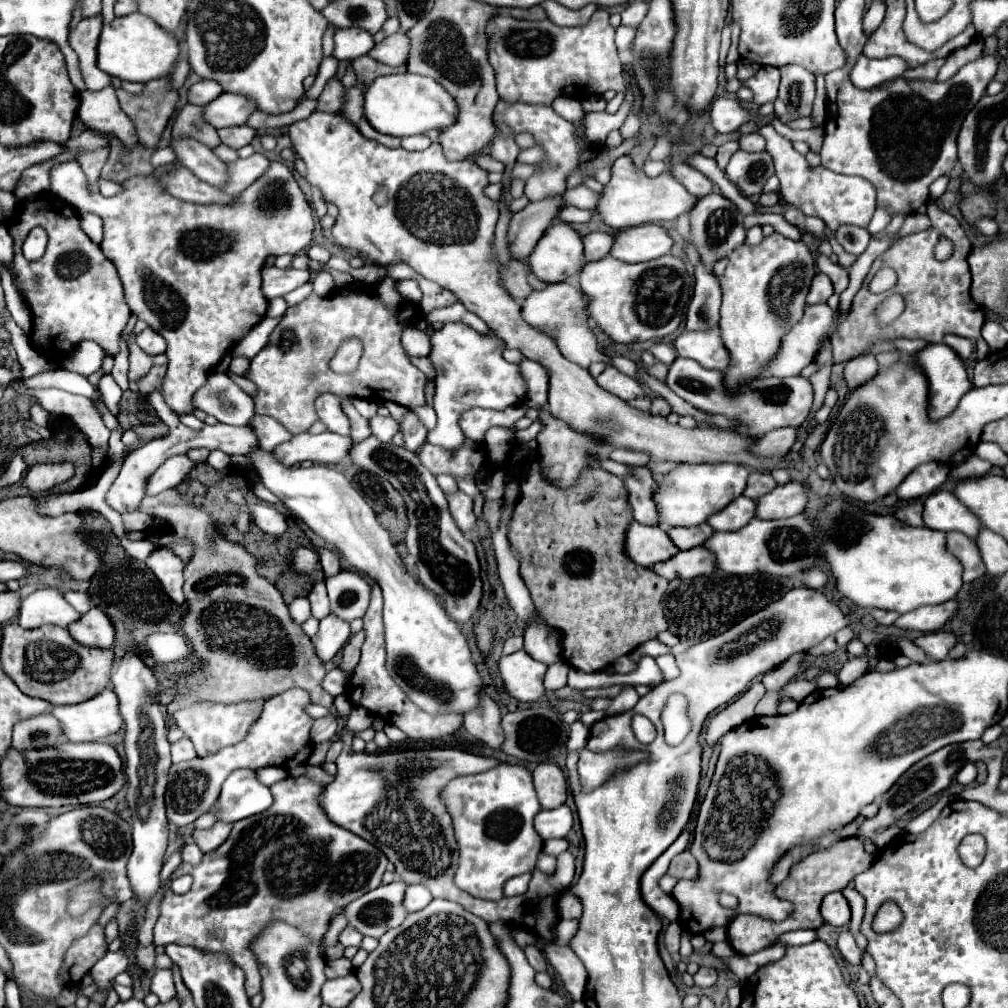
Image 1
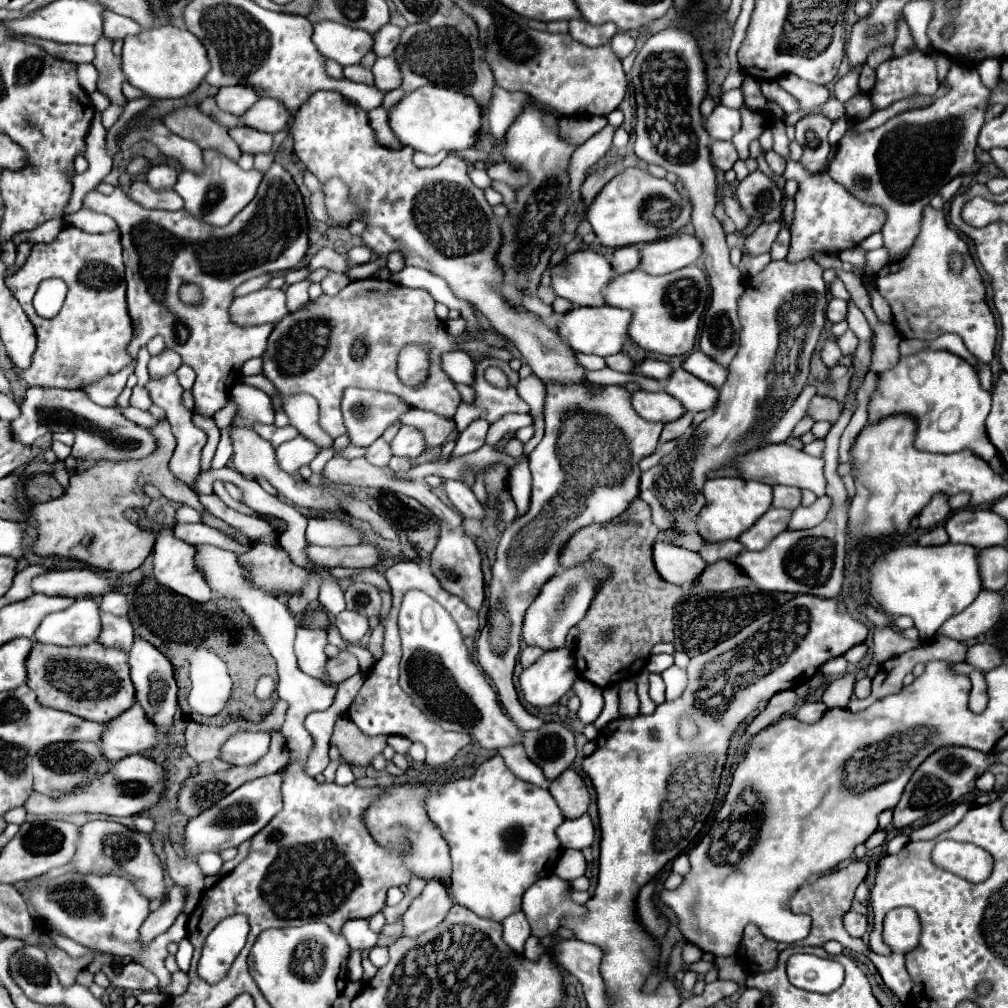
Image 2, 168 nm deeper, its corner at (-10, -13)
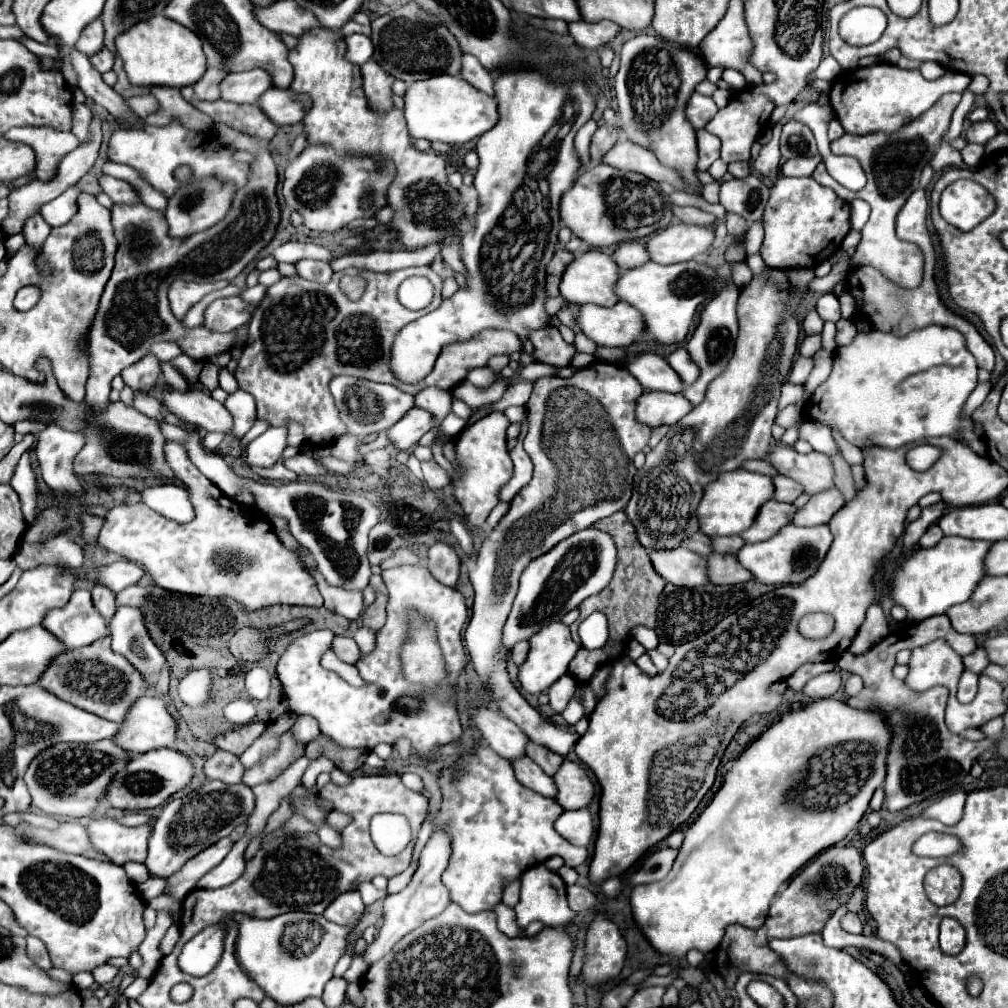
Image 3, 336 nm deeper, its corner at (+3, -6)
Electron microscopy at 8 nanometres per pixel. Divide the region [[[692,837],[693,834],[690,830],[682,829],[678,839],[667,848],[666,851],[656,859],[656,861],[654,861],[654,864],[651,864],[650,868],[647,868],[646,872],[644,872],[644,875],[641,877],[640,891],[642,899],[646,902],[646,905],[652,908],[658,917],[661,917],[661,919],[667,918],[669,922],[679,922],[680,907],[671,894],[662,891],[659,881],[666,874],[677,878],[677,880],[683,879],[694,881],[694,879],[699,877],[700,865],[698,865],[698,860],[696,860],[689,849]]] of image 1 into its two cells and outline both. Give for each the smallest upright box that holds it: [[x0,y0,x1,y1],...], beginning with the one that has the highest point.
[[640,829,693,922],[667,849,700,880]]

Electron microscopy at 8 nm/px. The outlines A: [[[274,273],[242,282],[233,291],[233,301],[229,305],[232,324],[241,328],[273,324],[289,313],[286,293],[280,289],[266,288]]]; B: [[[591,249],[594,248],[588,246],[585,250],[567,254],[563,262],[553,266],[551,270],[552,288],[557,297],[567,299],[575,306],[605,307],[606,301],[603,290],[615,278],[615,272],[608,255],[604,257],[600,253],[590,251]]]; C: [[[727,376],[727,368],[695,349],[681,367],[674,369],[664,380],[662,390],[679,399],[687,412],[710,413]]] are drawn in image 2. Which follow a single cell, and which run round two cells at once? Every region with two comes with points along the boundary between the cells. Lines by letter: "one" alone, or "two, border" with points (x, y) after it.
A: two, border (265, 287), (249, 292), (233, 298)
B: one
C: two, border (681, 365), (685, 370), (711, 384), (718, 390)

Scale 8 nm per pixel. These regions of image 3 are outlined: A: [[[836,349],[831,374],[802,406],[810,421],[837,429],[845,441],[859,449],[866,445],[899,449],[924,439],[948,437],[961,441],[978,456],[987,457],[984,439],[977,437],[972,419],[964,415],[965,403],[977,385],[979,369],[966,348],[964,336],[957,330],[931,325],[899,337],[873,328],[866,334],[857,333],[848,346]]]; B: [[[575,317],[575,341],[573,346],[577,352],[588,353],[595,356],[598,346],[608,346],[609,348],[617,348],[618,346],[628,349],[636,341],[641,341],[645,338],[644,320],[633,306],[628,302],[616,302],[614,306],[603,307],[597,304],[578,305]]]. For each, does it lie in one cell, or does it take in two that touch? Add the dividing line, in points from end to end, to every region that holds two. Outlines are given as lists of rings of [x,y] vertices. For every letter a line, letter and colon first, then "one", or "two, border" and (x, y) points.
A: one
B: two, border (576, 333), (582, 331), (598, 345)

